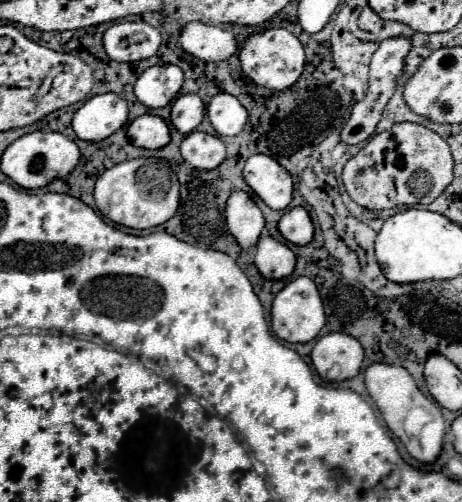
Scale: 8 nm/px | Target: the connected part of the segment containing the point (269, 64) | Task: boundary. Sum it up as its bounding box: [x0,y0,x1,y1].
[238,28,306,90]

